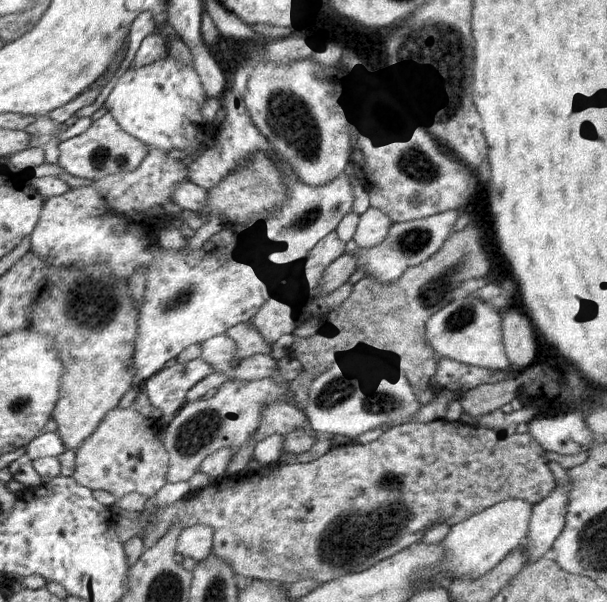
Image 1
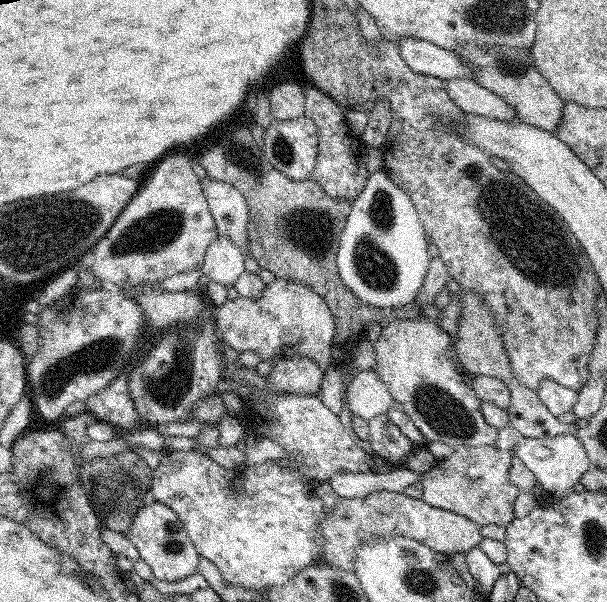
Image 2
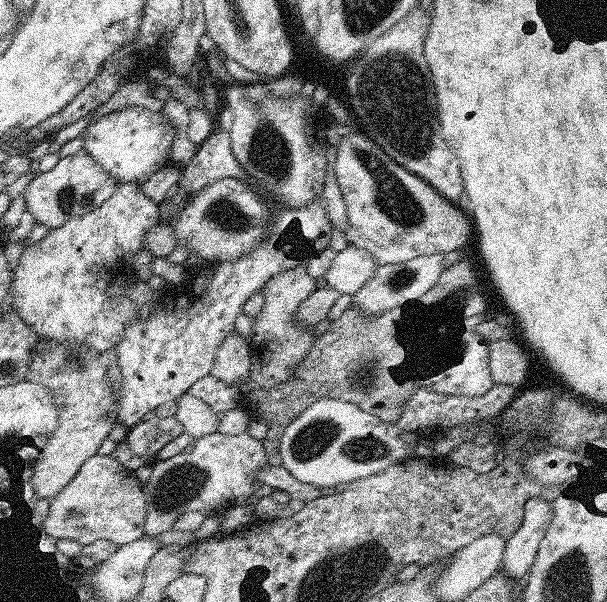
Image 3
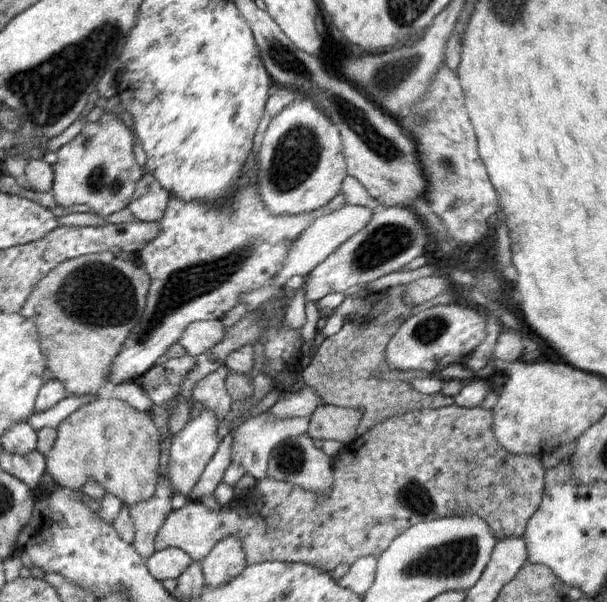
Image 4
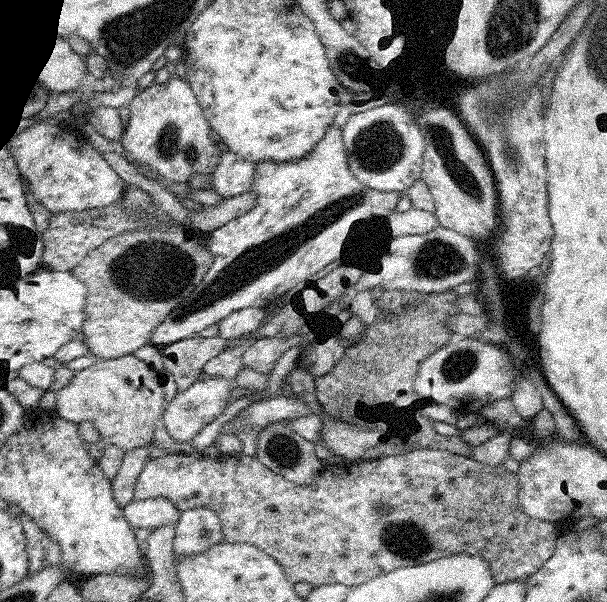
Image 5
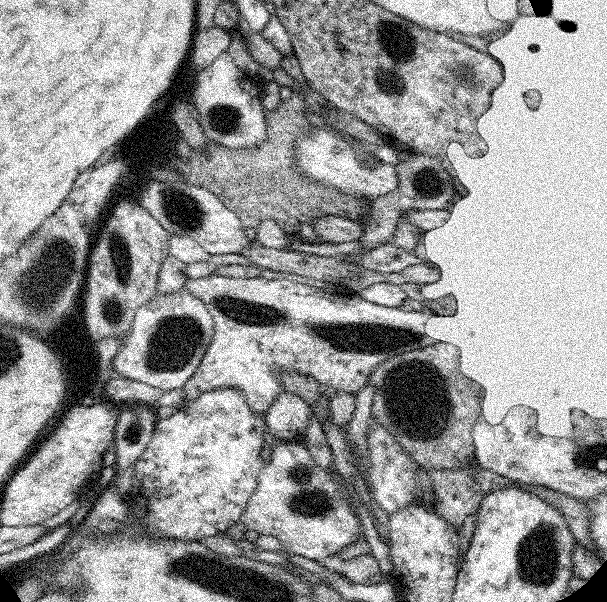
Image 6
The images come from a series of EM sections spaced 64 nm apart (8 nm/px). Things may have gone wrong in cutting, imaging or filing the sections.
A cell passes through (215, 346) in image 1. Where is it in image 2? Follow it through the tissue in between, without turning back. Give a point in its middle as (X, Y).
(368, 395)

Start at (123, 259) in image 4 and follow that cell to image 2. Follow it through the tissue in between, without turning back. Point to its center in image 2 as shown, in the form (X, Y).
(359, 520)

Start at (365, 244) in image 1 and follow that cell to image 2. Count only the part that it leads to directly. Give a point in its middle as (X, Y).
(223, 262)

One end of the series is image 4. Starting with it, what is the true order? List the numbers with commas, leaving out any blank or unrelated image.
4, 5, 6, 1, 3, 2

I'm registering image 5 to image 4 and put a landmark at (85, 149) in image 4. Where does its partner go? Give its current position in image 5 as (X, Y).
(155, 110)

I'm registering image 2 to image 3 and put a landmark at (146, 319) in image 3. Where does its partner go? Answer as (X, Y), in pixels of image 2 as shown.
(274, 459)

